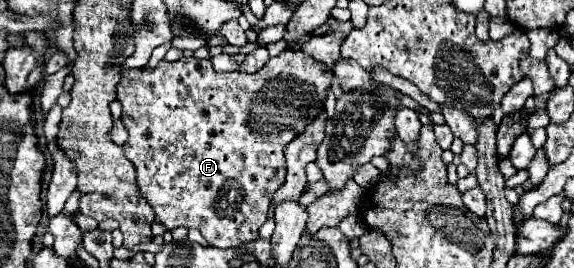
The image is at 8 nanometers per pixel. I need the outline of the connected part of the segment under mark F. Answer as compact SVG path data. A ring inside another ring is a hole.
M286 49L280 55L270 57L268 63L260 71L256 71L252 75L242 73L242 71L216 73L208 59L206 61L198 61L194 57L190 57L190 59L182 57L176 63L160 61L158 67L154 67L154 69L144 67L144 69L130 69L130 71L126 71L122 75L122 79L118 83L118 91L116 91L116 97L122 103L122 123L124 123L126 131L128 131L128 135L130 135L128 141L122 145L122 149L124 149L124 155L136 165L140 193L152 205L156 221L162 223L168 231L172 231L176 227L186 227L186 229L194 227L206 237L208 245L218 247L218 249L228 249L232 245L242 245L242 243L248 243L248 241L256 241L258 239L258 229L266 221L266 215L268 215L268 209L270 209L270 201L272 201L272 193L276 193L276 189L284 183L284 177L286 177L284 147L294 137L298 137L324 111L324 103L326 103L326 97L328 97L328 89L330 89L332 77L334 77L334 73L332 73L330 67L326 67L324 63L318 63L316 59L308 57L302 51L292 51L292 49Z

